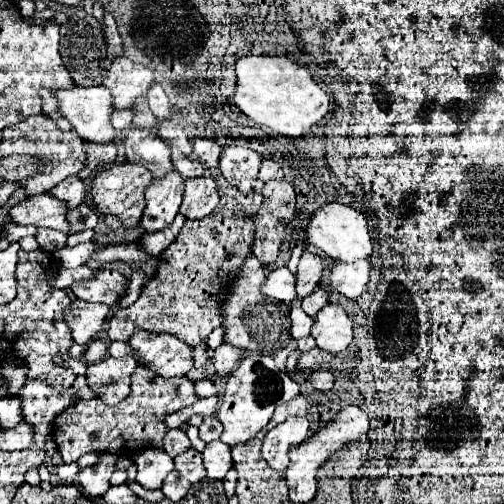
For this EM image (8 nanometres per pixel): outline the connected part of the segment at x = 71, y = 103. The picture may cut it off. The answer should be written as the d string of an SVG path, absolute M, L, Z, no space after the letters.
M73 87L67 91L55 91L59 111L69 119L73 129L91 143L111 145L115 143L115 127L111 125L113 95L107 87Z

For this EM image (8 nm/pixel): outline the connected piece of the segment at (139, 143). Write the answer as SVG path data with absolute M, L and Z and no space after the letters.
M129 129L123 137L123 145L127 161L143 165L155 179L175 171L167 143L157 137L153 129Z

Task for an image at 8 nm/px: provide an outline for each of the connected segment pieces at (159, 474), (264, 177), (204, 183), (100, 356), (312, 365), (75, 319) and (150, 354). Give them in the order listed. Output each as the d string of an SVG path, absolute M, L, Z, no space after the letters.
M147 449L135 457L137 483L145 489L159 489L163 479L173 471L173 459L161 449Z
M263 159L261 163L261 169L259 169L259 179L261 181L273 181L273 179L283 179L283 171L281 167L277 165L277 161L273 159Z
M203 175L199 179L185 179L185 195L181 203L181 213L187 219L207 217L219 203L215 177Z
M92 341L87 346L87 351L84 352L84 361L86 363L97 363L104 359L104 356L107 352L106 345L99 345L99 341Z
M315 347L315 349L311 349L311 351L305 351L305 353L299 357L297 367L305 369L305 371L313 371L313 369L319 369L319 367L331 363L331 361L333 361L333 355L331 355L331 353L321 351L319 347Z
M73 299L71 307L65 311L65 321L73 333L75 343L87 345L91 339L95 339L109 313L111 309L103 303L87 303Z
M135 331L129 339L129 345L143 357L145 365L157 371L161 377L185 377L193 365L193 347L181 343L175 335L153 333L153 331Z

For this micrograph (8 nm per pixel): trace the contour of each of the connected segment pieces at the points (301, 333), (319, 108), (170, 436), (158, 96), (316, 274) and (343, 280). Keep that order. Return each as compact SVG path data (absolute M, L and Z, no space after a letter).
M295 305L291 309L291 335L293 339L301 339L311 335L311 327L313 327L315 319L311 319L299 305Z
M251 55L241 57L235 63L237 73L237 91L235 105L255 123L265 125L281 135L305 135L315 123L319 123L329 113L329 95L319 87L309 69L293 63L289 57L279 55Z
M169 429L165 439L163 439L163 449L171 455L177 457L181 451L191 449L191 441L183 429Z
M155 83L149 91L147 91L147 101L149 101L149 107L151 111L155 113L157 119L171 119L173 115L173 109L169 105L169 99L163 91L163 87L159 83Z
M305 251L301 255L299 269L297 269L297 295L299 295L299 299L309 295L321 283L323 269L325 269L325 265L319 255L313 255L309 251Z
M337 261L331 267L329 273L329 285L343 293L349 299L359 299L369 285L373 267L369 261L357 261L357 263L341 263Z

